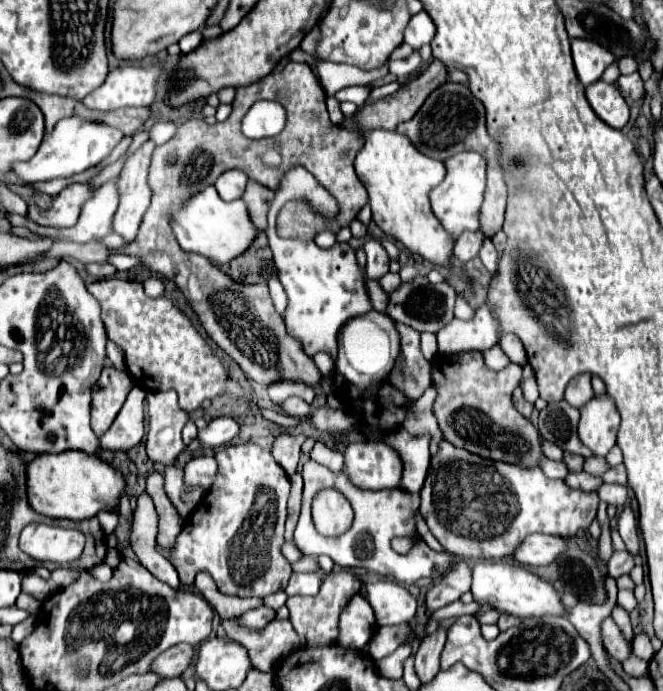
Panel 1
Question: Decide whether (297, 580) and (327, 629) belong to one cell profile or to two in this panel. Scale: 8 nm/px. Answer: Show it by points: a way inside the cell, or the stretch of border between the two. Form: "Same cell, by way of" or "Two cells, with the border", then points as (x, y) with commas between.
Two cells, with the border (289, 597), (297, 595), (302, 595), (305, 597), (317, 596), (326, 574)

